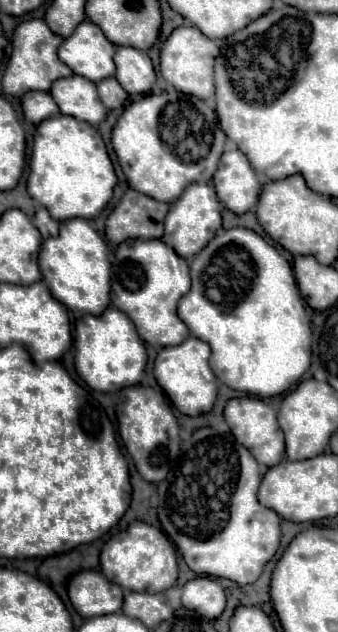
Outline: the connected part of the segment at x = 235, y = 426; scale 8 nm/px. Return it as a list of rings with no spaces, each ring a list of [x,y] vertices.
[[[256,396],[232,398],[224,408],[224,418],[226,418],[234,438],[254,454],[258,464],[270,468],[284,460],[284,432],[280,430],[278,422],[276,422],[276,410],[270,404],[266,404],[264,400],[260,400]]]

